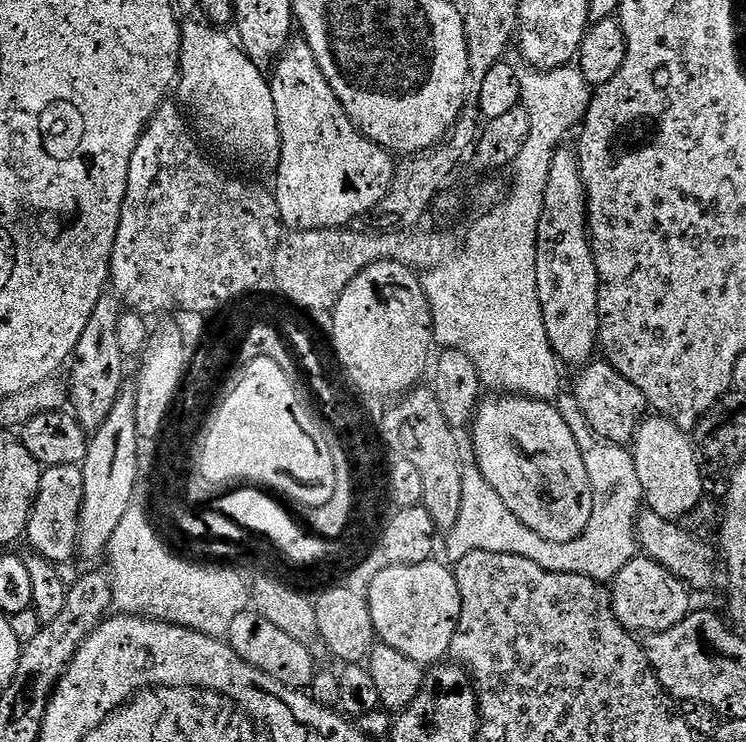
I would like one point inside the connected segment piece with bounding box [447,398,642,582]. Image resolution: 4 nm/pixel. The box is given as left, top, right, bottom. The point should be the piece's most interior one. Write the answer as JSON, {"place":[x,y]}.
{"place":[608,538]}

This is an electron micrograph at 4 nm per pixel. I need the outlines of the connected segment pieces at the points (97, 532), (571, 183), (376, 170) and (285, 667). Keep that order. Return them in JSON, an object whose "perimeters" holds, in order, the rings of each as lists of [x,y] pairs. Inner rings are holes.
{"perimeters":[[[[124,386],[113,402],[113,408],[106,414],[99,429],[91,433],[88,441],[88,453],[82,465],[82,504],[80,506],[80,538],[78,552],[82,557],[96,556],[105,551],[118,522],[122,520],[128,508],[133,507],[135,478],[138,471],[138,442],[140,435],[136,429],[136,394],[131,387]]],[[[557,147],[550,162],[550,172],[542,198],[542,214],[536,227],[534,274],[542,322],[546,326],[546,338],[557,361],[565,365],[568,363],[582,366],[593,357],[598,348],[596,307],[600,279],[596,273],[588,235],[580,163],[577,153],[566,147]]],[[[292,38],[288,41],[271,69],[270,83],[280,131],[280,159],[274,164],[274,195],[278,202],[281,225],[297,232],[314,228],[342,228],[351,225],[352,219],[359,212],[364,212],[367,208],[368,211],[375,209],[392,180],[393,157],[374,141],[367,140],[350,122],[346,110],[342,110],[342,102],[338,102],[334,90],[330,90],[330,82],[326,82],[305,40]]],[[[245,610],[230,622],[226,642],[242,657],[250,666],[270,674],[278,682],[282,682],[287,688],[307,689],[312,680],[312,652],[308,644],[298,642],[298,638],[290,638],[290,634],[274,626],[274,622],[262,618],[255,610]]]]}

